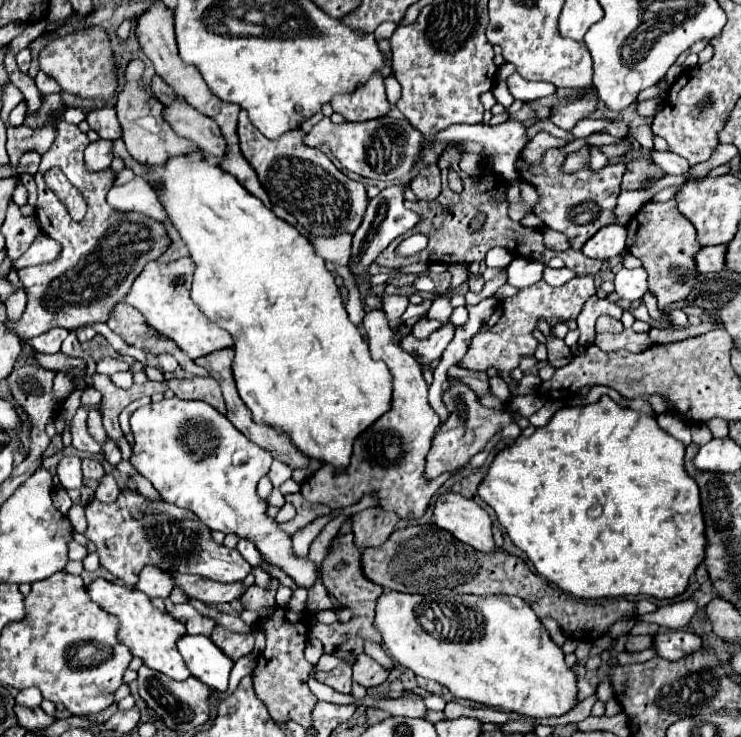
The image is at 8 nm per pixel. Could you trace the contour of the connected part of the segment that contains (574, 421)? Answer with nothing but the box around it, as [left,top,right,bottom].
[478,397,706,599]

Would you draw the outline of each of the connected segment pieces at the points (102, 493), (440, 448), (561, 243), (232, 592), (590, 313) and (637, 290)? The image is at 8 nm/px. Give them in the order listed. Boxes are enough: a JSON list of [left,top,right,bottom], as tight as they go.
[[96,475,120,503],[426,383,512,479],[544,229,570,251],[172,575,246,605],[578,297,624,347],[614,269,648,301]]

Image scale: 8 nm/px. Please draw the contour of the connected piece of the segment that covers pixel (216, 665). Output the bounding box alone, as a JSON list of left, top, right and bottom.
[178,635,234,693]

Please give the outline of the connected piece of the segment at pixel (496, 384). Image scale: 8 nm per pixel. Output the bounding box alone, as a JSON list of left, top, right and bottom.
[490,377,510,401]

